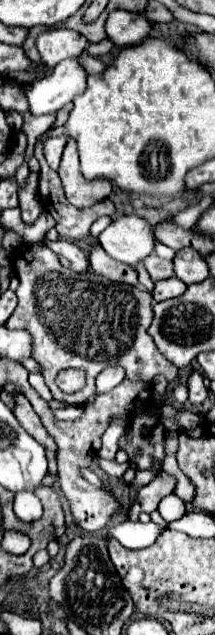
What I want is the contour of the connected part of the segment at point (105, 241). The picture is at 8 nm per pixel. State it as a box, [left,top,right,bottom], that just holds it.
[99,215,153,265]

